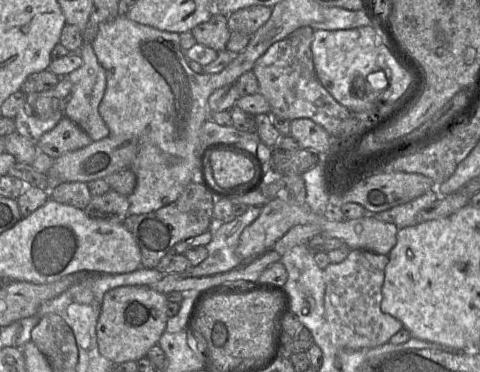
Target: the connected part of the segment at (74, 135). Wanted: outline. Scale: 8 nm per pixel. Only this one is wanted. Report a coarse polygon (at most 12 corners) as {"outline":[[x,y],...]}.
{"outline":[[67,117],[44,133],[36,147],[52,158],[92,142]]}

